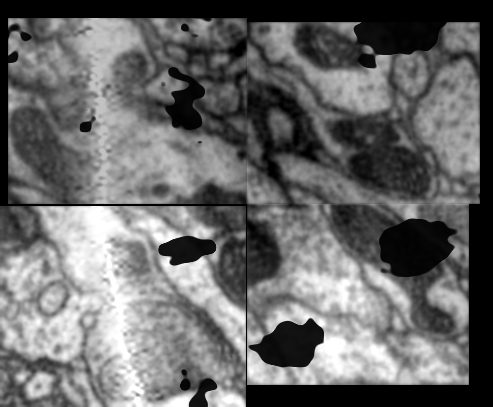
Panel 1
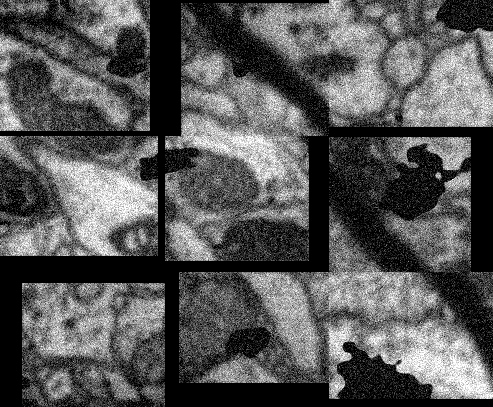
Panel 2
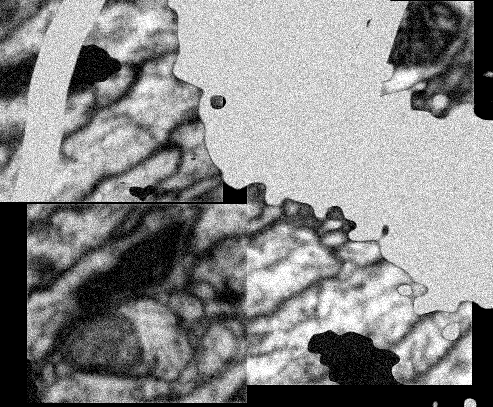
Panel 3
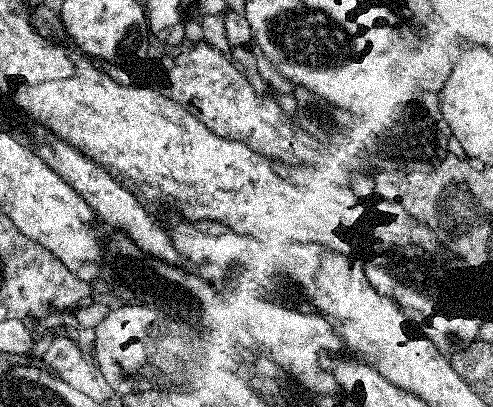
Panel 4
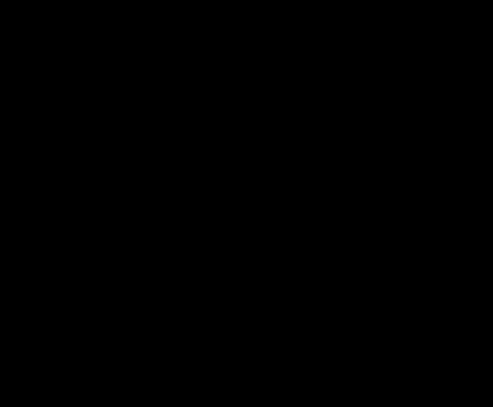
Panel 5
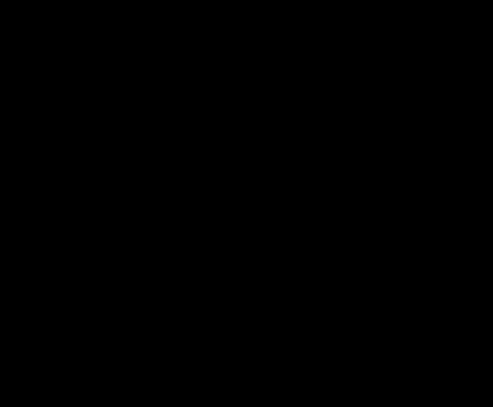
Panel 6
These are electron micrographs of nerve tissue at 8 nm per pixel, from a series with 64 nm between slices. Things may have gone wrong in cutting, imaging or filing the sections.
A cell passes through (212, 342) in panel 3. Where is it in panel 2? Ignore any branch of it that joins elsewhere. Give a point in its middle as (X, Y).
(58, 388)

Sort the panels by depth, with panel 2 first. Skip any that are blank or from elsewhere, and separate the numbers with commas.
2, 1, 4, 3

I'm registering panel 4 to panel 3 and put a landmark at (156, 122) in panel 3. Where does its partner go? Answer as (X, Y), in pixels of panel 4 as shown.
(338, 315)

